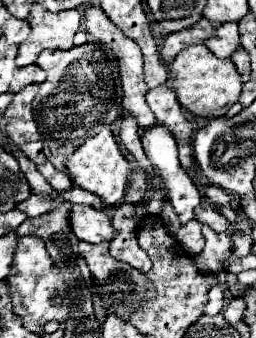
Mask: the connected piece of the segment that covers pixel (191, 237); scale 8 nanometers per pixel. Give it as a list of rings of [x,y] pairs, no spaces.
[[[193,219],[187,225],[183,225],[177,233],[177,243],[181,243],[181,247],[189,255],[197,255],[205,245],[205,239],[201,235],[201,223],[197,219]]]

